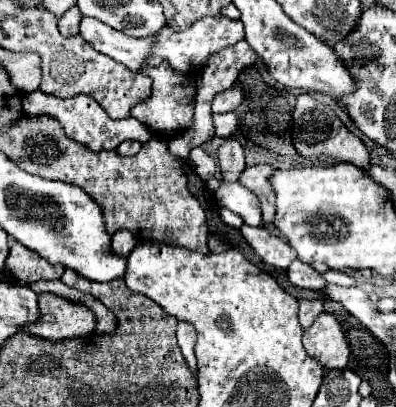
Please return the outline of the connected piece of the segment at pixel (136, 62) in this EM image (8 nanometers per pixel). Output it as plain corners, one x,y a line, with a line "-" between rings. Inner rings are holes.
222,15
218,17
202,17
196,23
192,23
186,31
172,31
170,27
160,29
158,33
150,35
150,37
128,37
122,31
116,31
108,25
104,25
102,21
94,19
94,17
82,17
82,25
80,25
80,35
84,37
84,41
88,41
96,51
112,57
114,61
126,65
132,71
140,71
140,67
144,63
152,63
158,65
162,61
170,61
170,65
176,71
196,71
200,65
206,63
208,55
222,49
222,47
230,47
238,41
244,39
244,27
242,21
232,21
226,19

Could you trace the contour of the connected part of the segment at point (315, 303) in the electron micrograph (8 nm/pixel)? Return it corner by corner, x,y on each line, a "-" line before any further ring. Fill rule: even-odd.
300,299
298,303
300,303
300,313
298,313
300,325
306,329
306,327
312,325
314,317
318,317
324,311
324,305
322,305
320,299
312,299
312,301
310,299

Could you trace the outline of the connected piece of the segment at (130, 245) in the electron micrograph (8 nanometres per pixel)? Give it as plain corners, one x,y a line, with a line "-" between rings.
126,229
120,233
114,233
114,237
112,237
112,249
120,257
126,257
134,249
134,245
136,245
136,237

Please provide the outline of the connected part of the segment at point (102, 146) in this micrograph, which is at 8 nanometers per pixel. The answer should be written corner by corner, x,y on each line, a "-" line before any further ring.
32,91
28,95
24,95
22,99
22,105
24,109
30,113
30,115
36,115
36,113
48,113
50,117
58,119
66,131
66,135
78,143
82,143
86,149
90,151
108,151
108,149
116,149
122,141
126,139
136,139
140,143
148,141
152,137
150,129
146,125
142,125
138,119
110,119
104,109
90,97
86,95
78,95
78,97
70,97
70,99
56,99
54,95
46,95
42,91

